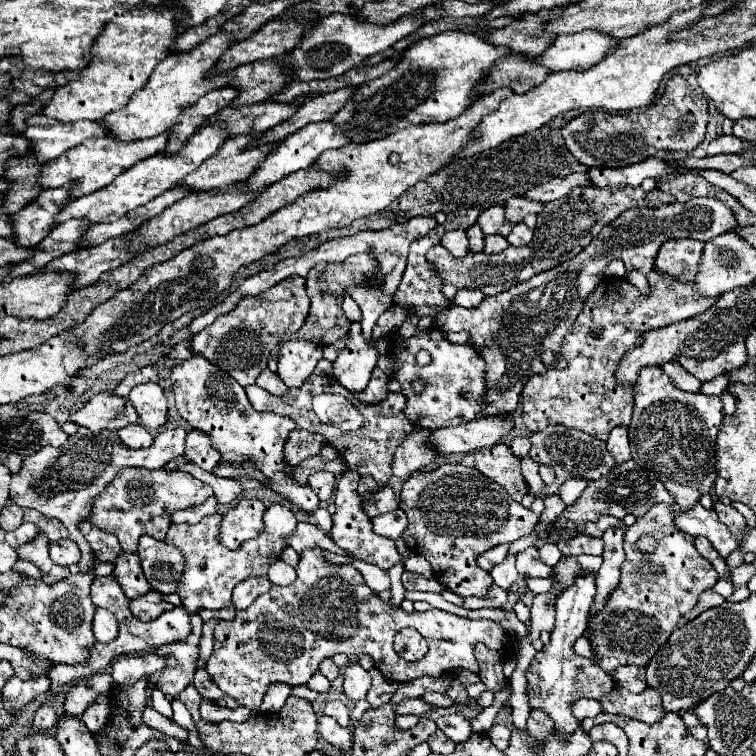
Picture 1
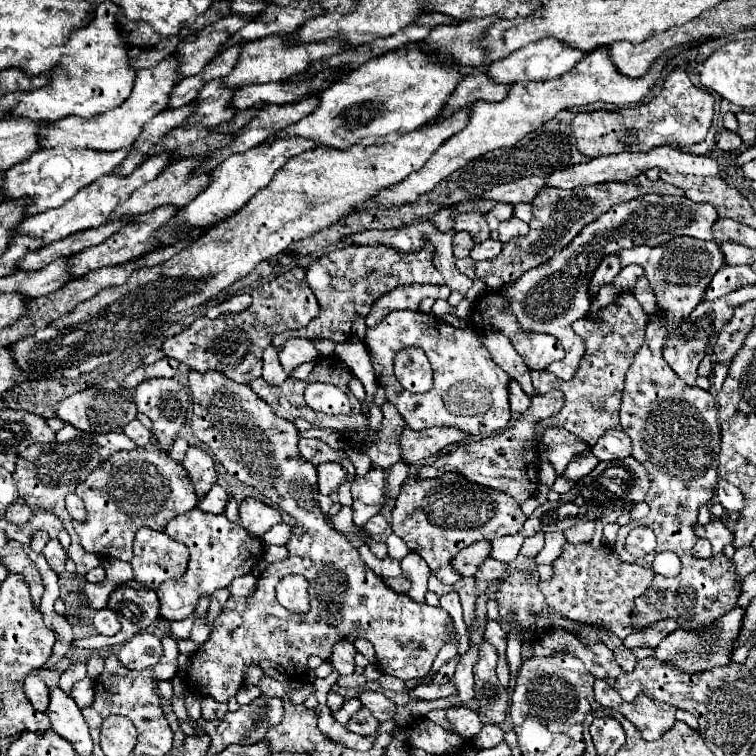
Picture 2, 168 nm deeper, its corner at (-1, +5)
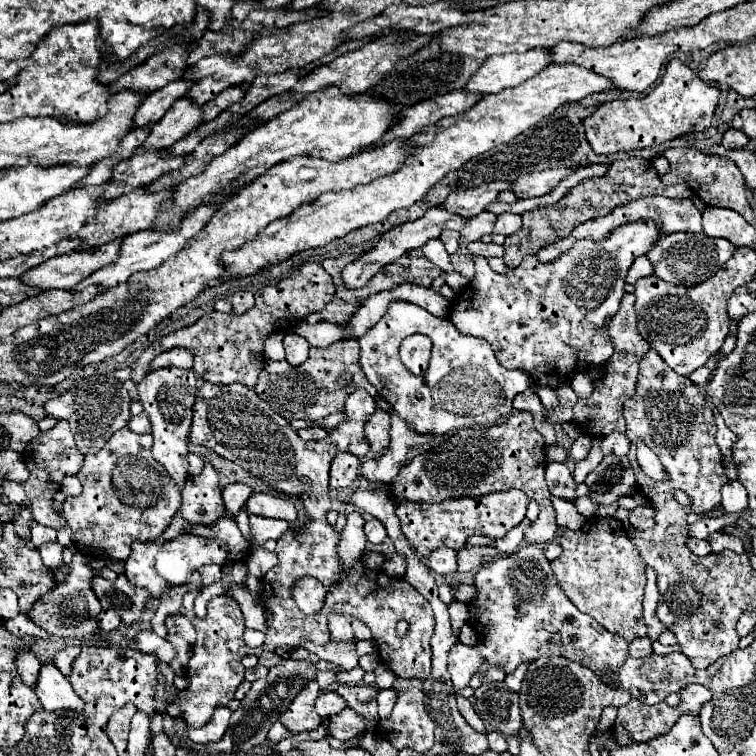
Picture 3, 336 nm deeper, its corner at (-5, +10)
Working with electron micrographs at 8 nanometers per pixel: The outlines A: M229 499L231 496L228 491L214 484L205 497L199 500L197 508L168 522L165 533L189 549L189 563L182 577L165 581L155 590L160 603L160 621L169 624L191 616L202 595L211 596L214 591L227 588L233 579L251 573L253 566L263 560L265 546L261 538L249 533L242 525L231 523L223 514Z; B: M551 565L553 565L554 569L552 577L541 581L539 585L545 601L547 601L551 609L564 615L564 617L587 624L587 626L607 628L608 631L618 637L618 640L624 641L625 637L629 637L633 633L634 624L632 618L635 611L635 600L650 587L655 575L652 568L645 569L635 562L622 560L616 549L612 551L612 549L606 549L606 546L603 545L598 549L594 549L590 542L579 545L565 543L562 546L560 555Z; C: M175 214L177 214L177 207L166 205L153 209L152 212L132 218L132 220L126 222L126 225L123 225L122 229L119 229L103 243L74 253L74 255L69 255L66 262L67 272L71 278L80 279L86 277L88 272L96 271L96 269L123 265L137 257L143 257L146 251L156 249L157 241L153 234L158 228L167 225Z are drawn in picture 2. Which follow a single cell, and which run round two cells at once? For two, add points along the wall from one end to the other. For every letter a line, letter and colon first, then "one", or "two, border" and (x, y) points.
A: two, border (196, 508), (209, 512), (222, 514)
B: one
C: one

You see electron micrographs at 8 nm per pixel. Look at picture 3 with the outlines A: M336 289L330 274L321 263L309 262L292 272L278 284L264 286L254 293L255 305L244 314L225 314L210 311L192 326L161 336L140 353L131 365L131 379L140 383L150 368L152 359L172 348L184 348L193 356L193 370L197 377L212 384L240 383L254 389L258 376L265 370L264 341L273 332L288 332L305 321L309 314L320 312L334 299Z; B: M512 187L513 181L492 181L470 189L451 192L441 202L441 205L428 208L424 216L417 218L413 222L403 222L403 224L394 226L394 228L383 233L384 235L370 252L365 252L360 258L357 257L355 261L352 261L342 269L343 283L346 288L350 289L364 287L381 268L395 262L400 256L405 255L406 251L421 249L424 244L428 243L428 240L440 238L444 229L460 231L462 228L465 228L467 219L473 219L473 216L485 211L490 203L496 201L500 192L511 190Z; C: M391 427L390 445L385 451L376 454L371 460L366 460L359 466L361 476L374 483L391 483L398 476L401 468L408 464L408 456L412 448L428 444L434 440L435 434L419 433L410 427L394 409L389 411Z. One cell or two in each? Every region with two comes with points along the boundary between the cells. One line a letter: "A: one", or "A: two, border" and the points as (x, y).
A: one
B: two, border (440, 205), (453, 212), (466, 219)
C: one

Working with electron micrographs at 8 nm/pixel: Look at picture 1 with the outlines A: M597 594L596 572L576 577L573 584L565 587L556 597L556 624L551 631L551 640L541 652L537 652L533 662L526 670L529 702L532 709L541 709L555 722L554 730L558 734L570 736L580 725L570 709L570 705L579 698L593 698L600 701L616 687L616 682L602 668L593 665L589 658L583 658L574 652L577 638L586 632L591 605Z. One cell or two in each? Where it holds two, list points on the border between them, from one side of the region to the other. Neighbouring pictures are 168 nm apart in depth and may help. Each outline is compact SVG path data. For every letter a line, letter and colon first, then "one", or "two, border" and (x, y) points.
A: one

